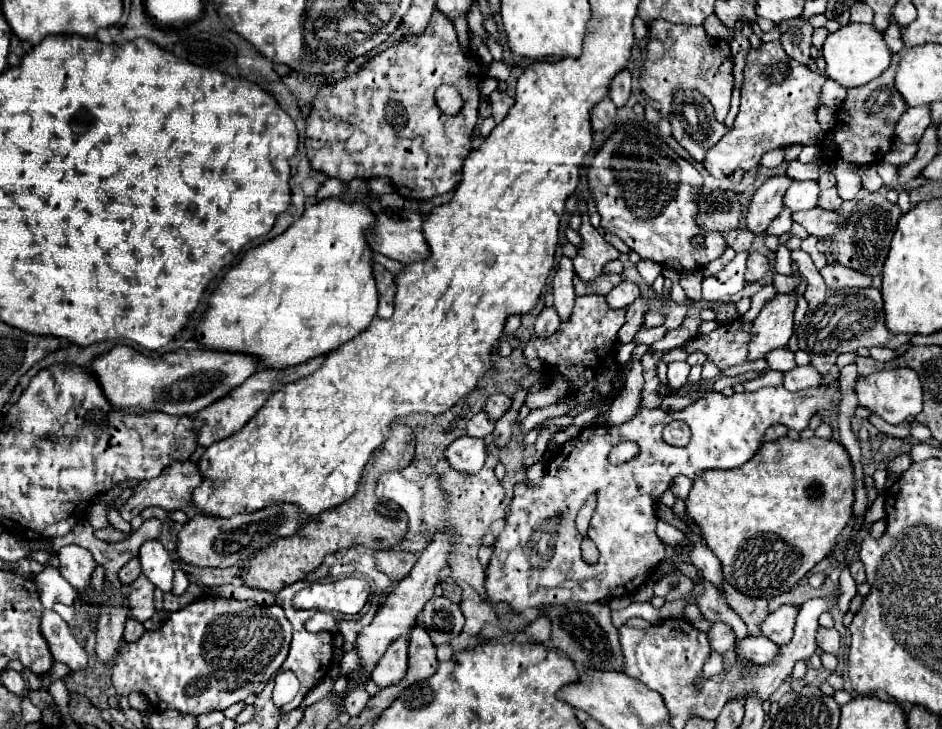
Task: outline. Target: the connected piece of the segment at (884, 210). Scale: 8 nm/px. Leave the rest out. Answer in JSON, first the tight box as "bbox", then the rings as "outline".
{"bbox":[828,193,902,277],"outline":[[[878,193],[868,195],[842,221],[842,225],[838,227],[838,231],[830,239],[830,249],[828,251],[844,267],[852,267],[852,269],[856,269],[860,273],[866,273],[866,275],[872,275],[872,277],[880,275],[882,267],[884,267],[884,261],[888,257],[890,241],[892,241],[892,235],[896,231],[896,223],[898,223],[900,215],[902,215],[902,211],[900,211],[898,203],[890,203],[886,197],[882,197]]]}

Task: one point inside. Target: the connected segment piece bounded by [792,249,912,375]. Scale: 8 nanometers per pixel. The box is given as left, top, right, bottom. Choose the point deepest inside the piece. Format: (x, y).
(838, 320)

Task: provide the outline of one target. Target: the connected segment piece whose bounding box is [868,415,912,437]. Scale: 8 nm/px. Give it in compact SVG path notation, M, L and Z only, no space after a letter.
M870 415L868 421L870 421L878 431L882 431L882 433L886 433L886 435L910 437L910 425L912 425L910 421L904 421L904 423L900 423L900 425L888 425L888 423L884 423L878 415Z

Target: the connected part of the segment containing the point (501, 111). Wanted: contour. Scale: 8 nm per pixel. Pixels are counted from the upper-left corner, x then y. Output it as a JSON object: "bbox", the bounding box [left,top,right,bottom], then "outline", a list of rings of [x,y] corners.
{"bbox":[490,89,514,123],"outline":[[[496,89],[496,91],[490,95],[490,105],[492,105],[492,117],[494,117],[494,121],[500,123],[500,121],[508,115],[510,107],[514,105],[514,99],[512,99],[508,93]]]}

